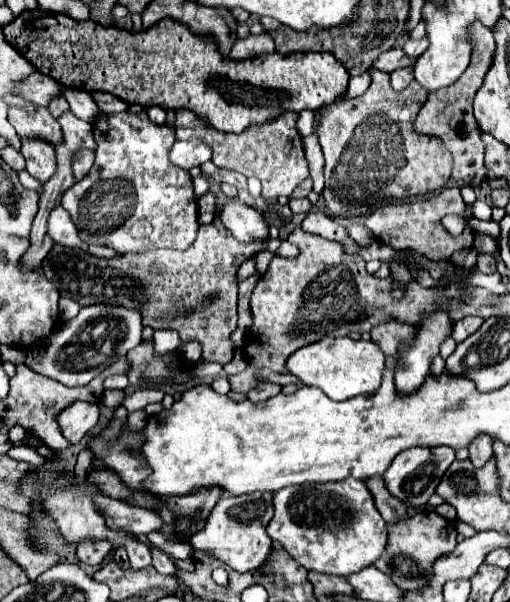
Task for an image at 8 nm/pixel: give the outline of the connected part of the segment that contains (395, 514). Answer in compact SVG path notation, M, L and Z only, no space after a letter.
M374 476L370 480L366 480L370 492L374 494L374 502L378 512L382 514L382 518L386 520L386 524L398 524L402 520L408 520L410 514L406 512L404 504L398 502L394 496L390 496L390 492L384 486L384 480L380 476Z

